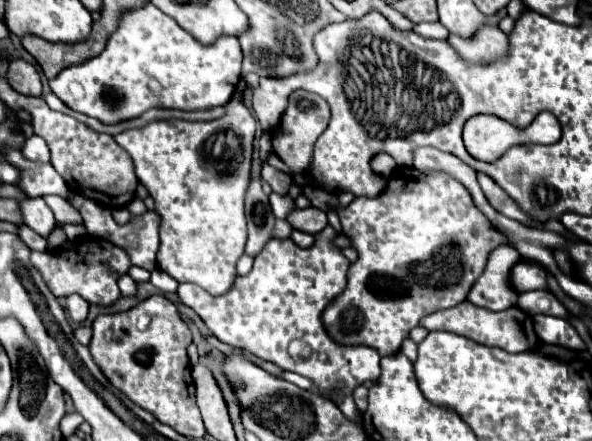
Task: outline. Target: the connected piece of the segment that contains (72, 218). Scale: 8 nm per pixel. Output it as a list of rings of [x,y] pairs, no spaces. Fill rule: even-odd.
[[[51,195],[43,197],[43,199],[51,207],[51,211],[55,213],[55,217],[59,217],[59,223],[81,223],[81,215],[65,199],[51,197]]]

